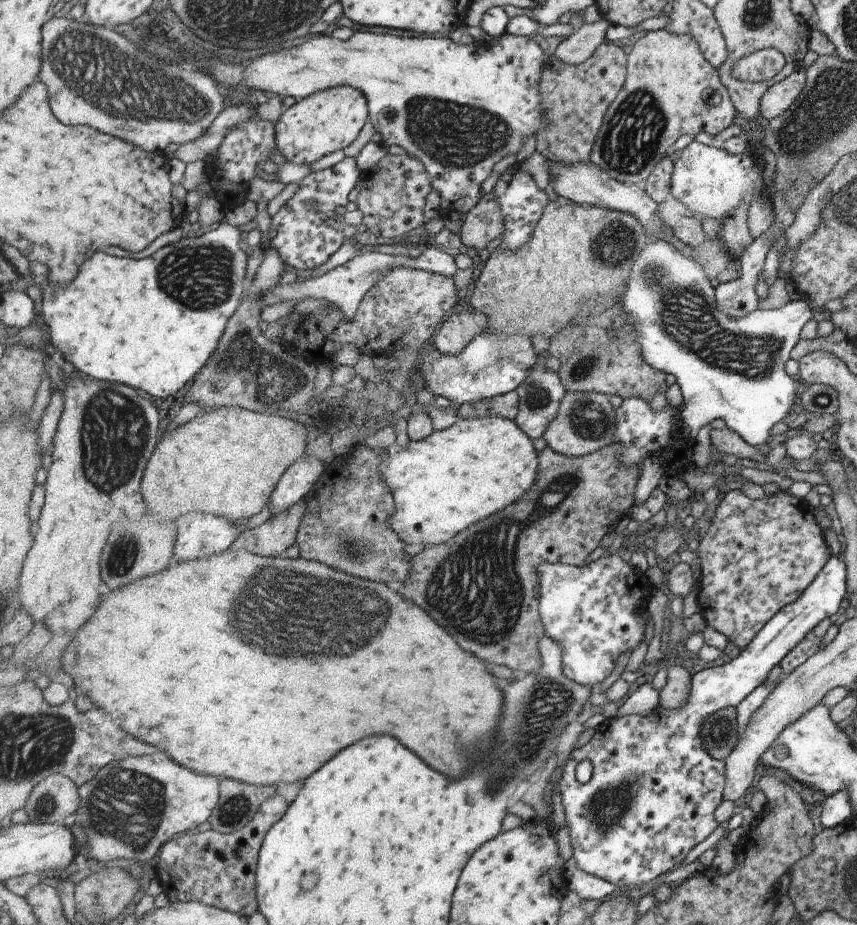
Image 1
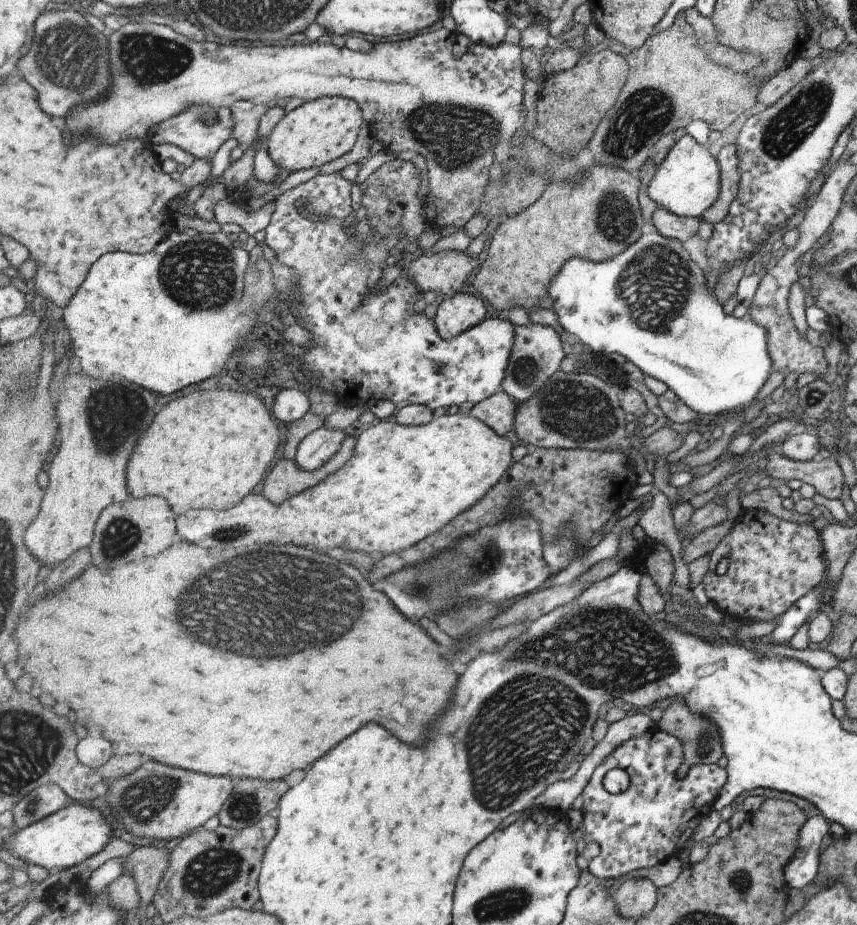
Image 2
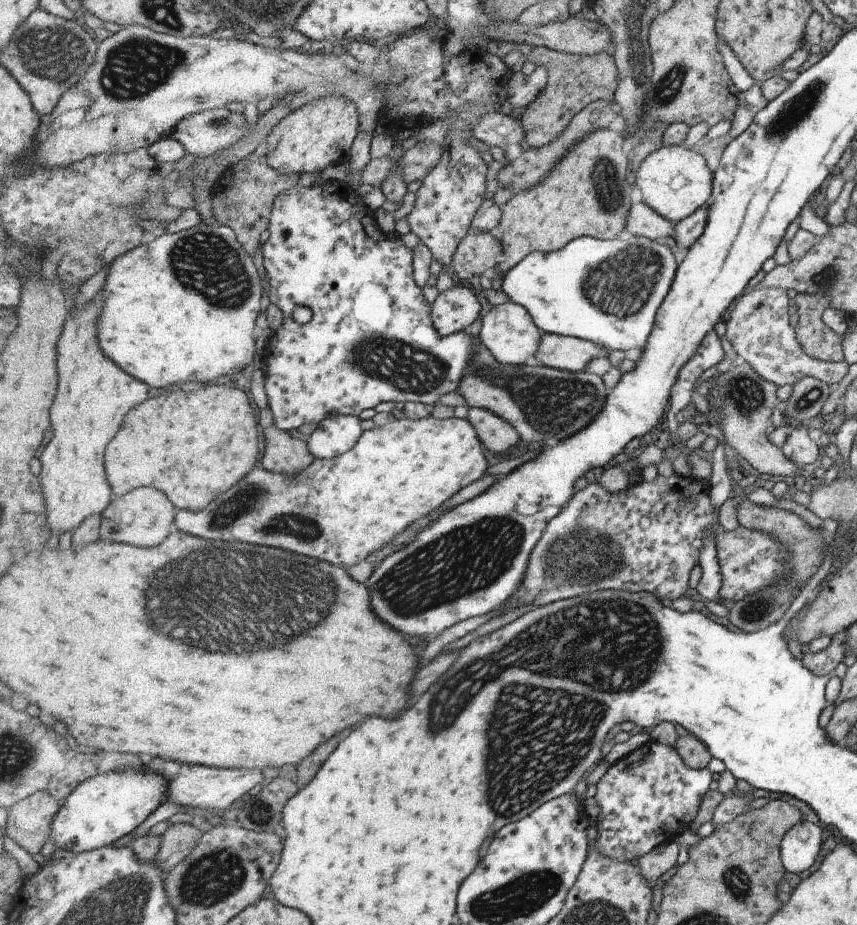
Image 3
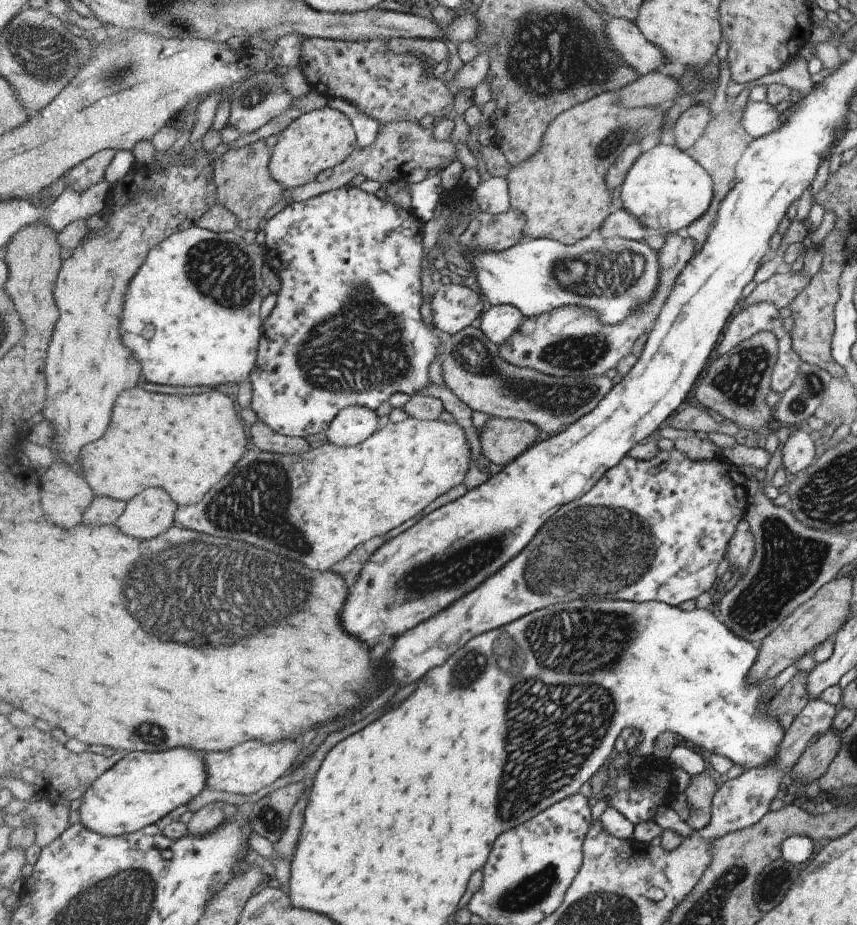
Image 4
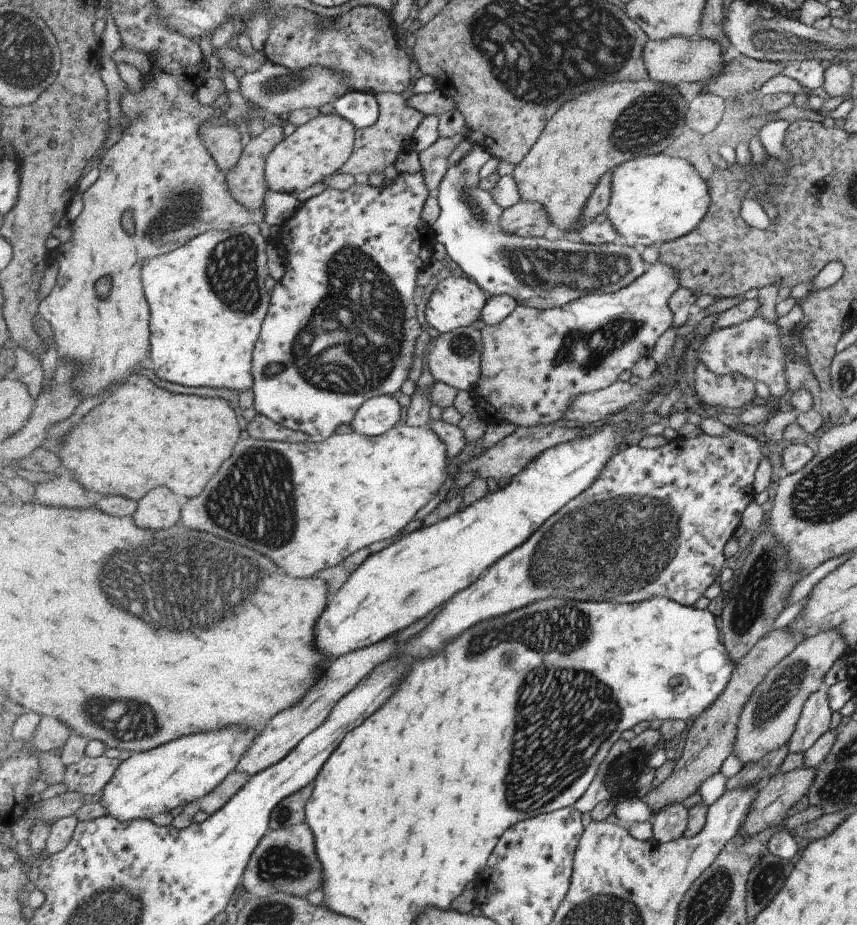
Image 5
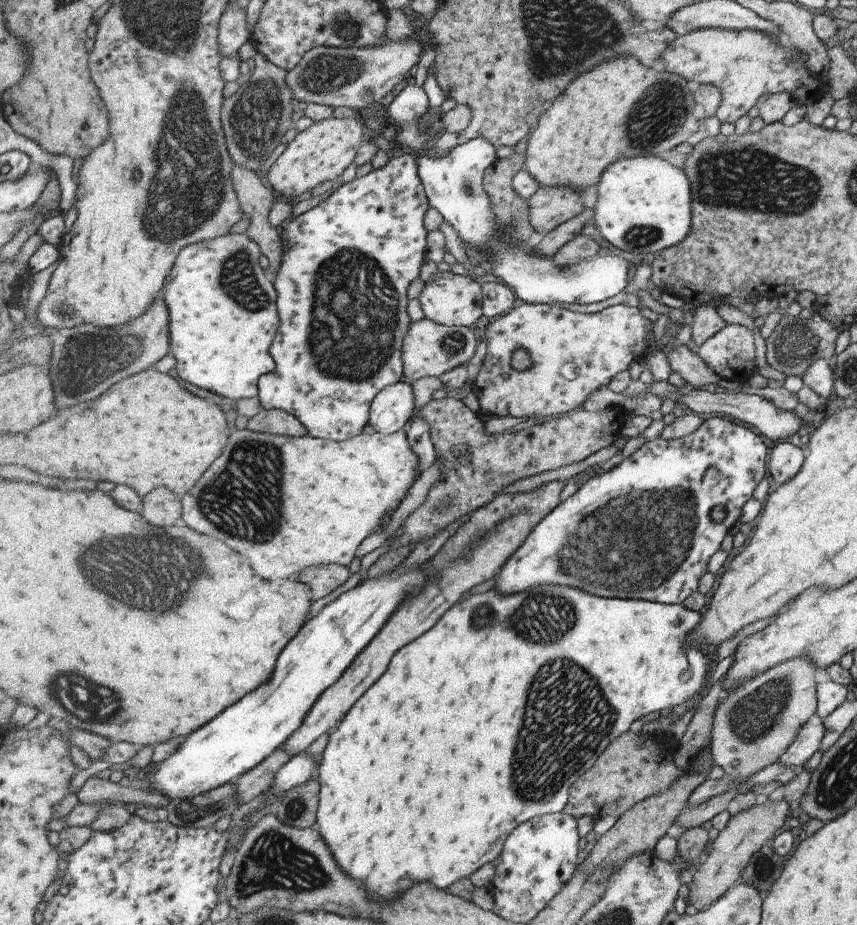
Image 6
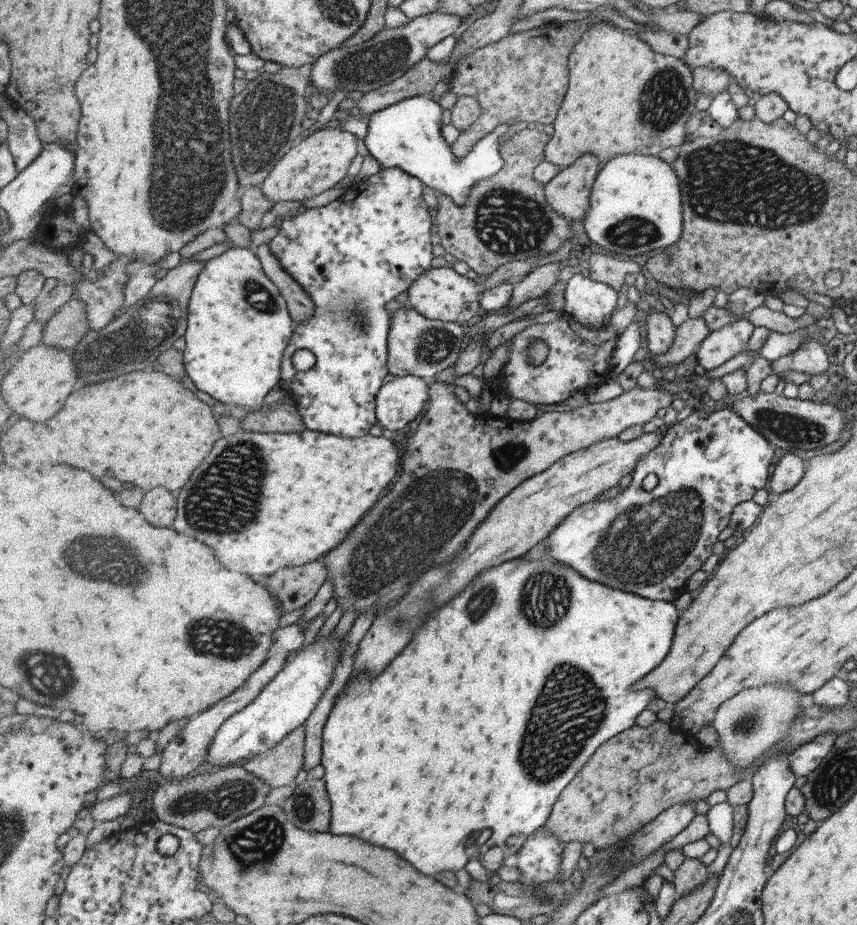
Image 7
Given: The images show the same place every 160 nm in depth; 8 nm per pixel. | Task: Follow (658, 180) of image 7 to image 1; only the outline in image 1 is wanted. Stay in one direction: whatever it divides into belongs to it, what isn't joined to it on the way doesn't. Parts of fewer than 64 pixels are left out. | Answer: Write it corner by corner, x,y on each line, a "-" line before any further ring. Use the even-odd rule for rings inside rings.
693,140
682,149
674,163
671,198
680,201
693,215
722,221
742,204
758,198
764,190
760,174
754,174
751,167
752,160
748,153
733,156
723,149

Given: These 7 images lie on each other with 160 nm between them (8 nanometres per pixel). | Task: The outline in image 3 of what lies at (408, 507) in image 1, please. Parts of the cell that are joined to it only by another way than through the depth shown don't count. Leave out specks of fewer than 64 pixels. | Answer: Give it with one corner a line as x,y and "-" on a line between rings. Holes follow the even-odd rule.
450,417
448,419
426,418
426,419
397,419
394,418
386,425
376,426
373,429
365,431
362,437
356,442
356,445
345,454
336,456
332,459
315,458
314,461
300,473
278,473
270,471
262,466
262,464
253,467
246,477
243,477
241,484
235,484
231,488
231,492
225,492
223,496
217,496
215,504
211,504
211,508
207,508
205,512
185,512
181,510
177,514
177,528
179,531
187,532
187,534
195,534
195,536
203,536
203,538
211,538
211,540
235,540
235,542
247,542
247,544
277,546
277,548
285,548
285,550
293,550
305,556
315,556
319,560
327,560
331,564
337,566
353,566
367,556
378,551
382,546
390,543
398,534
401,534
410,527
416,520
422,519
424,516
431,514
435,508
439,508
441,504
445,504
453,494
457,494
459,490
463,490
465,486
473,484
475,480
479,480
485,476
489,462
485,458
485,450
481,440
477,438
477,430
473,428
473,424
467,419

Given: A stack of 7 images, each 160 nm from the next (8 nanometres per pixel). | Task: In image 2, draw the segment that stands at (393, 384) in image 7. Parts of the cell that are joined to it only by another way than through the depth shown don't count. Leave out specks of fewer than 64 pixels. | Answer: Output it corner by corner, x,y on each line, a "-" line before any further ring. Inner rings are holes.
321,425
301,440
294,460
308,471
321,468
343,448
347,436
345,429
333,430

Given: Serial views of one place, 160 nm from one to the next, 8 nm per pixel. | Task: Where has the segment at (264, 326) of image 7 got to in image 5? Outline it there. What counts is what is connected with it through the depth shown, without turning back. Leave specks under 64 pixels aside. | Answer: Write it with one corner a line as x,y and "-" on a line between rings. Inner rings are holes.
265,186
265,190
267,190
267,194
263,200
264,222
269,225
285,224
302,205
295,194
277,192
269,186
-
255,223
226,231
207,231
173,252
146,261
141,270
141,282
151,308
150,365
158,378
182,385
228,388
238,392
254,387
254,350
270,311
268,242

